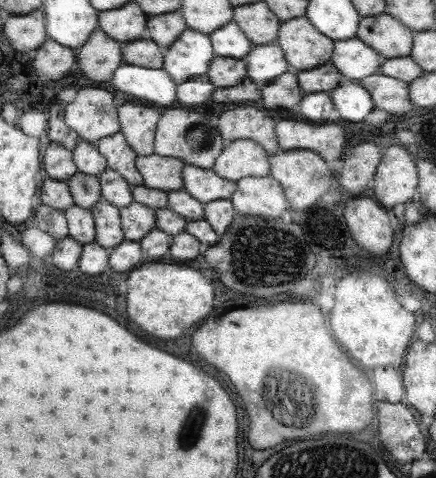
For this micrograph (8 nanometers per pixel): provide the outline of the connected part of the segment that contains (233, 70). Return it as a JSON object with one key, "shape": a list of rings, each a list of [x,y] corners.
{"shape":[[[215,57],[212,59],[205,76],[214,87],[237,86],[247,77],[247,65],[242,59]]]}

